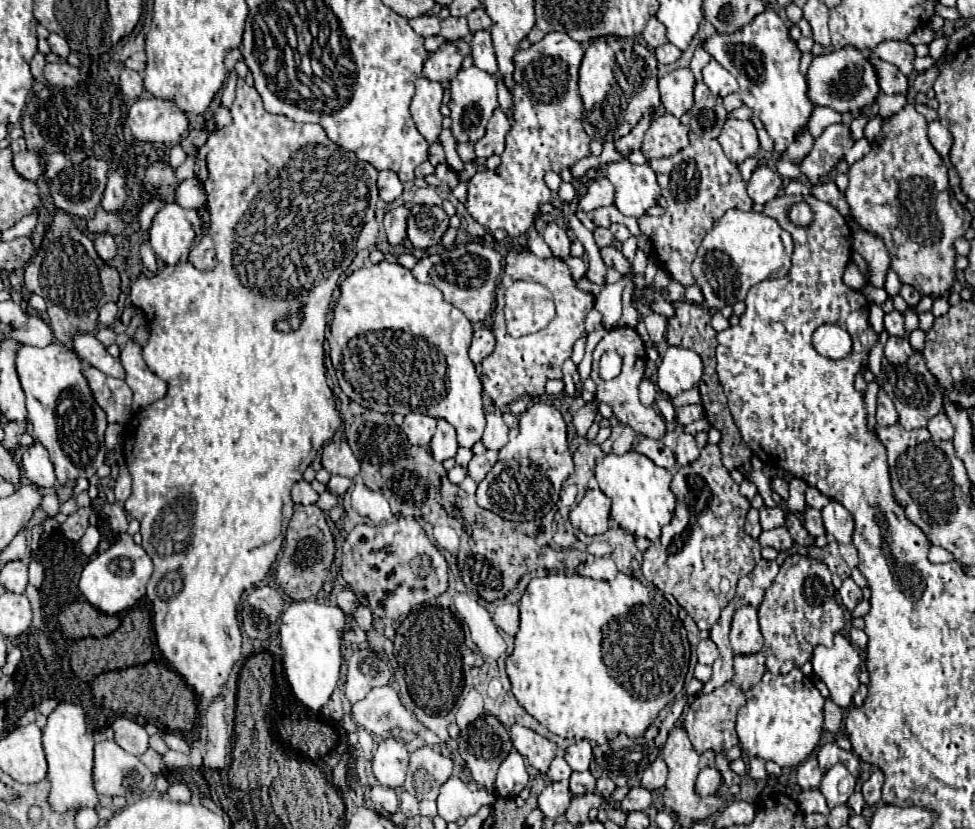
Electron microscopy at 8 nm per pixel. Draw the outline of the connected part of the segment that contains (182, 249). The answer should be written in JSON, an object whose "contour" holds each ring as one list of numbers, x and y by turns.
{"contour":[[167,203,153,219,149,243,169,265,185,263,189,251,201,241,201,217,197,209,183,209,179,203]]}

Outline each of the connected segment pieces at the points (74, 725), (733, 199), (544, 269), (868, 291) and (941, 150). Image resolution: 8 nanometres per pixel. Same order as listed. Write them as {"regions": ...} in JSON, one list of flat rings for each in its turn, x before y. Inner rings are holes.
{"regions":[[[61,701,51,715,47,717,47,725,43,729,43,749,49,763,47,779,51,781,49,803,55,811,67,809,83,809,97,805,97,793,93,789,91,767,93,767,93,733,89,733,85,723,85,711,79,703]],[[689,133,689,139,689,147,681,149,677,155,649,161,649,167,657,175,661,193,667,199,667,209,659,217,639,217,641,231,655,245,659,267,667,269,671,279,685,287,695,283,691,275,691,263,701,245,701,239,713,227,713,223,721,219,729,209,751,211,753,207,753,201,747,195,747,183,743,181,739,167,723,153,717,139,705,139,693,133]],[[509,251,509,255,505,257,505,273,501,277,501,289,507,289,511,285,511,281,517,281,517,279,537,281,537,283,545,285,553,293,553,299,557,305,557,315,545,329,537,331,537,335,525,335,525,337,515,339,515,337,509,337,505,331,505,321,503,321,503,313,501,313,503,301,501,301,501,295,497,297,495,321,492,325,497,345,495,345,495,351,481,363,482,387,497,407,505,407,527,393,543,395,547,379,563,379,563,373,561,373,563,361,571,357,571,347,581,337,581,333,585,329,585,317,595,303,595,297,591,293,585,293,577,287,567,265,559,257,539,259,531,251]],[[865,285,865,287,861,289,861,293,863,293,871,303,885,303,887,297,889,297,885,289,875,289,875,287,871,287,871,285]],[[931,121,931,123,929,123,929,141,933,143,933,147,937,149,937,153,939,153,941,157,947,157,947,155,949,155,953,137,951,137,949,129,943,127,939,121]]]}

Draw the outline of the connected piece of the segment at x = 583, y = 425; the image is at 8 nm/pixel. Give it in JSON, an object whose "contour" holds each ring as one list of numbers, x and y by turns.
{"contour":[[597,401,595,403,585,403,585,407,577,409,577,413,573,415,573,427,575,427,575,433,577,437,585,437,589,427,593,425,593,419,595,419,595,413,597,413]]}

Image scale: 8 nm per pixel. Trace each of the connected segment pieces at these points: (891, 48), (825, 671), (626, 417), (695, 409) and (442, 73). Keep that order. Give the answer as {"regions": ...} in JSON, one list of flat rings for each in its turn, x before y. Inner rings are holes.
{"regions":[[[883,41,877,45,873,55,887,63,893,63,903,75,909,75,913,71,915,51,913,51,913,45,905,41]],[[841,633,835,635,833,647,815,647,813,657,815,675,827,685,829,697,843,709,853,701,853,693,859,687,859,653]],[[615,327,611,329,595,347,593,351,593,381,597,383,597,401,599,403,607,403,611,409,613,409,613,415,623,423,623,425,629,425,633,427,637,433,645,435,645,437,651,437,651,439,661,439,663,433,665,433,665,423,663,423,663,417,653,409,653,407,643,407,641,401,639,401,639,383,643,379,643,373,645,373,645,363,647,363,647,355,645,355,645,345,641,341,641,337,637,335,635,329,631,327],[605,351,617,351,623,359,623,369,621,373,611,379,611,381,605,381,599,377,599,357,605,353]],[[685,405,685,407,677,409,677,421,679,421,681,425,689,425,691,421,701,419,703,415,705,415,705,411,703,411,701,405]],[[443,43,437,53,431,53,423,67,423,77,433,79,437,83,453,81,461,69,463,55,457,51,457,47]]]}

